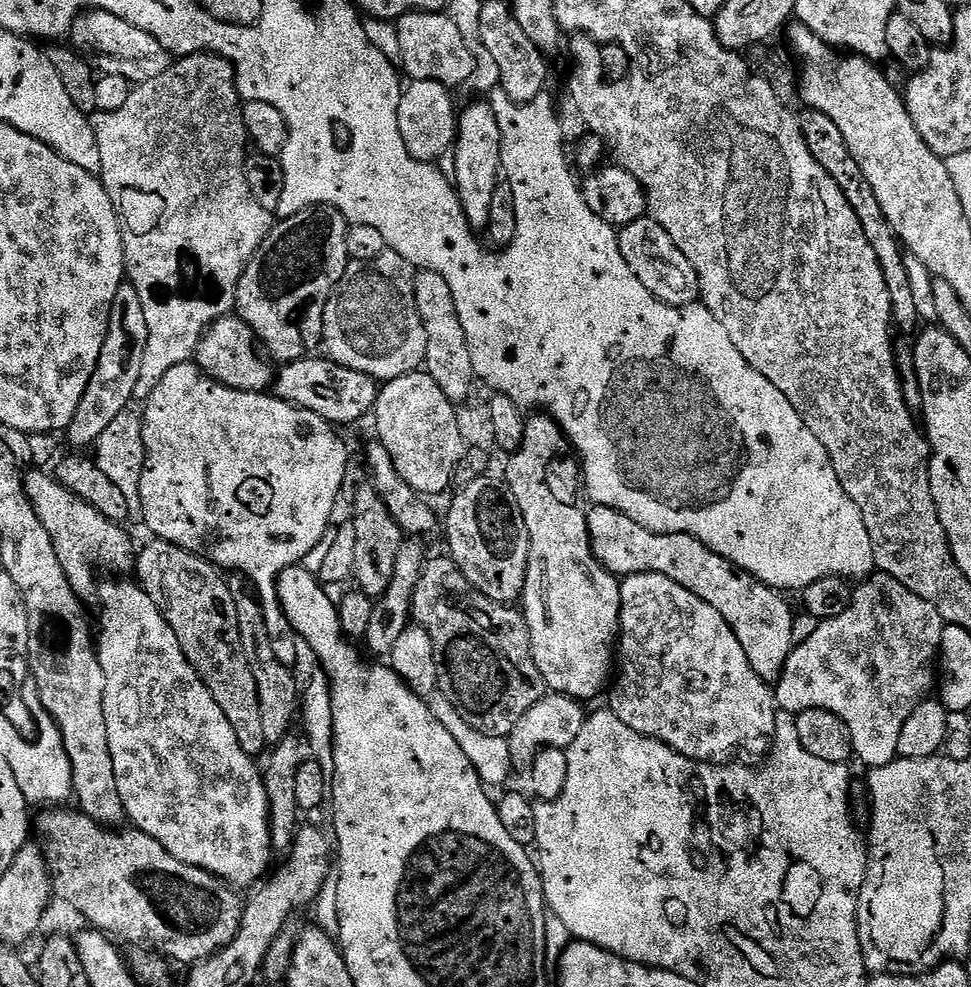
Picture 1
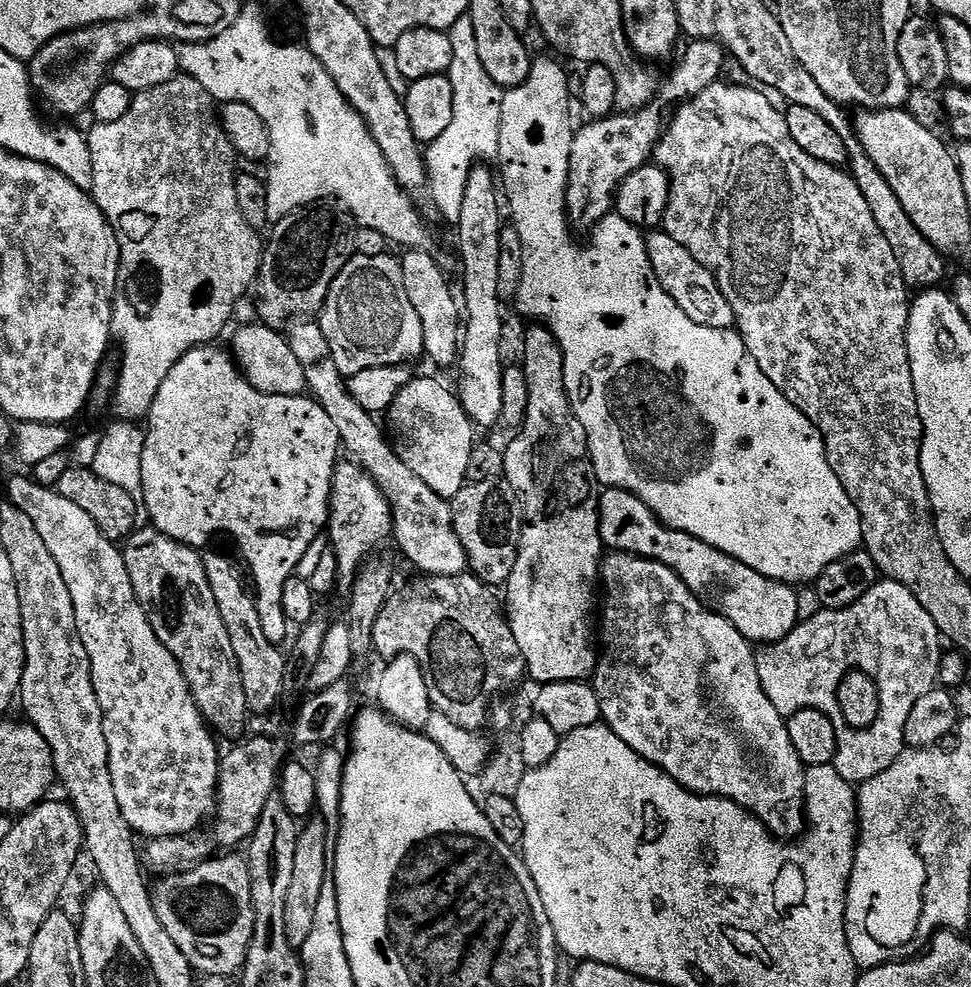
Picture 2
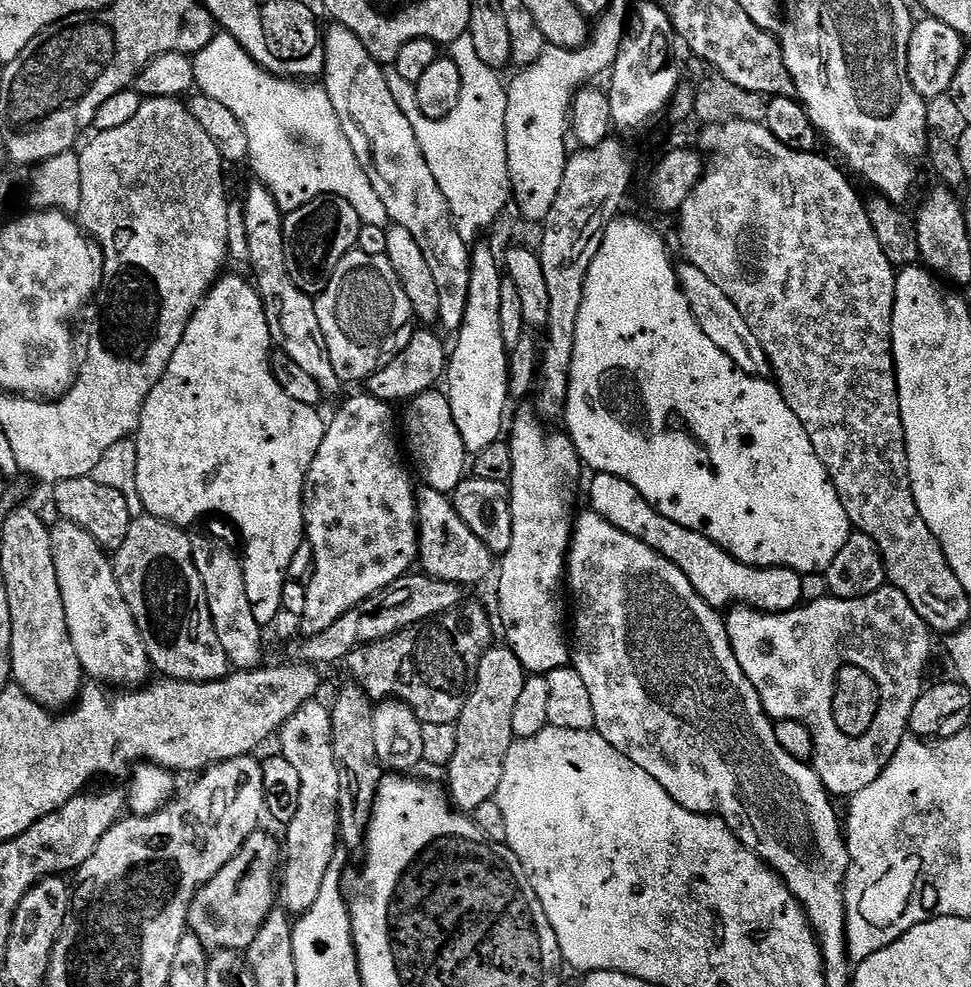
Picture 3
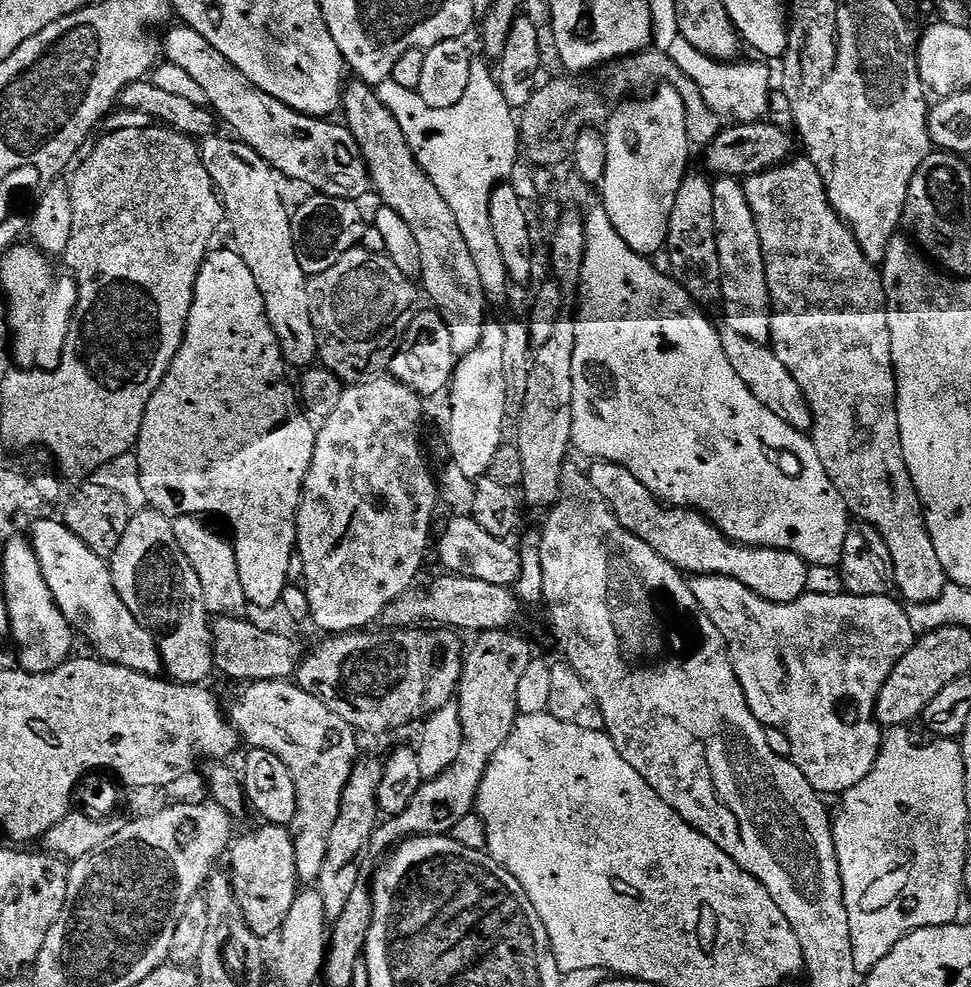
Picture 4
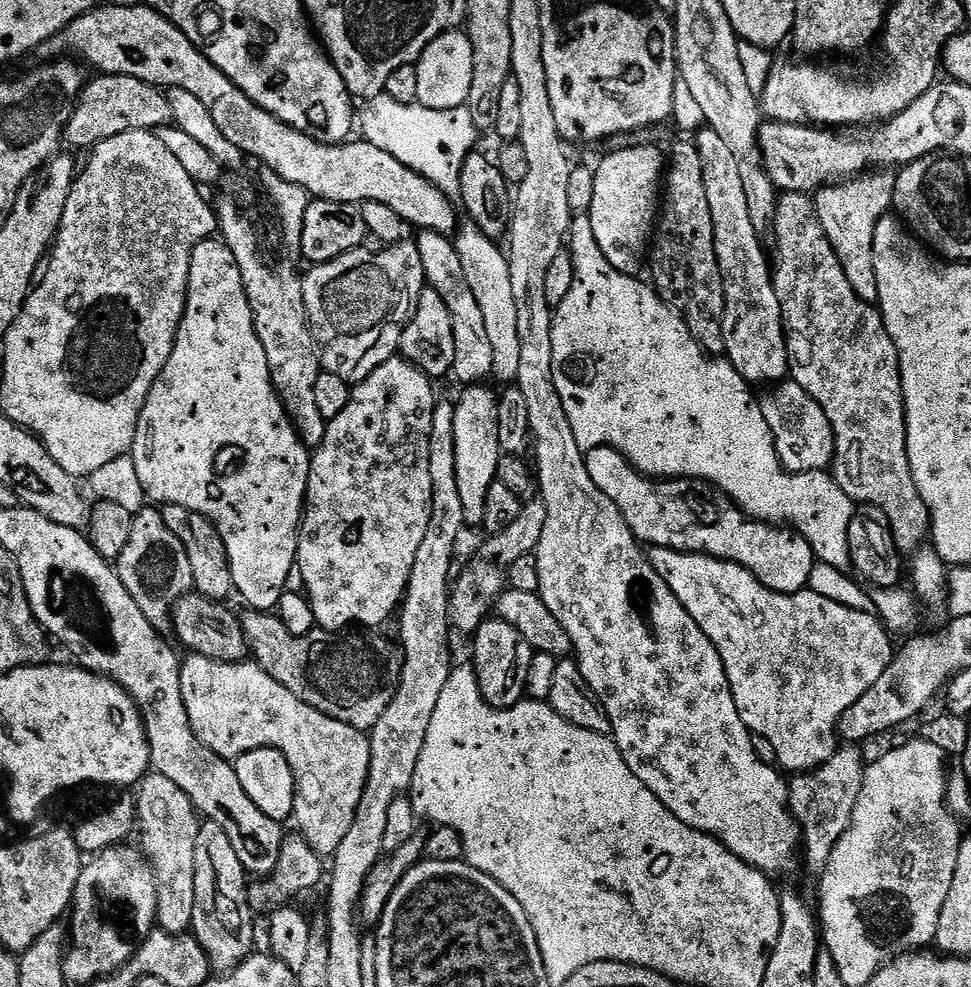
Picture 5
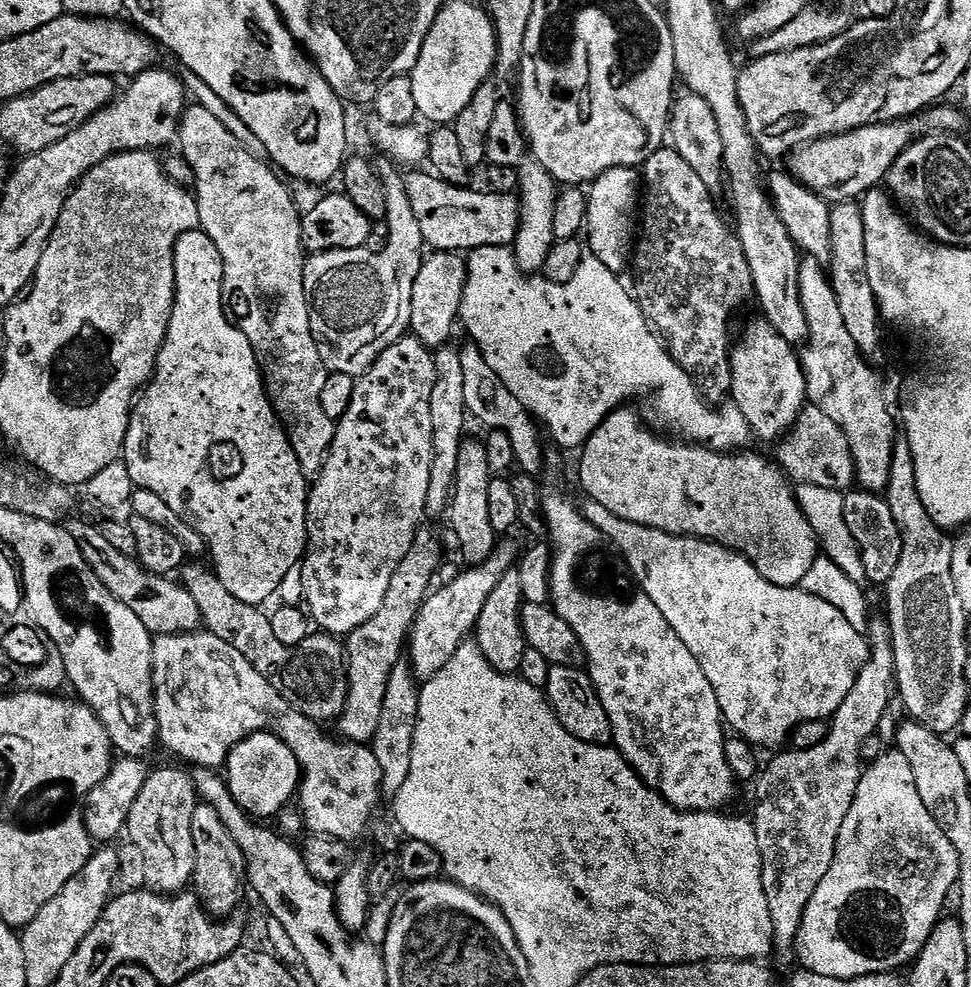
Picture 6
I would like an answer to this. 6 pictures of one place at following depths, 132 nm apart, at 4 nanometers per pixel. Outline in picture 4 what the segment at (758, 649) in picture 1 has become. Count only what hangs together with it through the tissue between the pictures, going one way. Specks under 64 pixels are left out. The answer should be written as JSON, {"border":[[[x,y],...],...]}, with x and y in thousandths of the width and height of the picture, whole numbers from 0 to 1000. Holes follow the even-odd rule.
{"border":[[[623,466],[611,469],[605,475],[606,486],[620,501],[636,529],[649,541],[661,545],[686,569],[705,582],[719,584],[747,584],[764,590],[777,602],[798,612],[813,612],[831,601],[833,572],[822,561],[800,555],[773,555],[759,551],[742,538],[728,523],[712,515],[689,513],[676,506],[649,476]]]}

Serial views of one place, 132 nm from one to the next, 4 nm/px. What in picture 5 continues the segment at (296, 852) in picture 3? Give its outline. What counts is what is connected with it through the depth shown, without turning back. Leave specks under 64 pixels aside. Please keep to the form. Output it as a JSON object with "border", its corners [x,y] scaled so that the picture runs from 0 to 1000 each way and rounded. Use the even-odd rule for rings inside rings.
{"border":[[[194,663],[188,666],[185,675],[185,694],[187,695],[187,711],[192,715],[192,723],[196,727],[196,736],[200,740],[202,747],[213,758],[220,760],[220,764],[225,764],[230,770],[240,772],[249,764],[253,764],[257,760],[266,760],[267,758],[281,758],[292,765],[295,772],[299,772],[301,783],[303,784],[303,792],[305,793],[303,832],[305,831],[306,837],[309,838],[306,839],[308,846],[312,847],[315,853],[319,853],[319,857],[332,869],[345,867],[348,857],[352,857],[352,849],[356,849],[357,843],[360,842],[360,836],[365,834],[365,825],[369,825],[369,813],[373,813],[373,800],[377,800],[377,788],[381,780],[380,747],[376,743],[369,741],[365,736],[356,736],[356,732],[348,732],[327,719],[323,719],[323,715],[315,715],[315,711],[311,711],[311,707],[303,707],[303,703],[299,703],[299,699],[295,699],[295,695],[290,695],[290,691],[282,691],[282,687],[278,687],[278,683],[274,683],[274,679],[270,679],[267,673],[263,671],[227,673],[223,669],[217,669],[211,665]]]}

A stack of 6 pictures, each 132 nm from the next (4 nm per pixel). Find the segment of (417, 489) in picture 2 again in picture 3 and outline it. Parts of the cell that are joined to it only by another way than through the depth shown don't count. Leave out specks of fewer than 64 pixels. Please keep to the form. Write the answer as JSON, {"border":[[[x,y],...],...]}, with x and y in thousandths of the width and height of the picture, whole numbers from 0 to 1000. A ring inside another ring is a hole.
{"border":[[[260,186],[251,205],[251,233],[257,270],[262,278],[260,284],[271,304],[281,350],[292,361],[302,364],[311,375],[315,375],[315,379],[319,379],[319,383],[327,387],[331,398],[346,397],[352,393],[352,386],[348,379],[344,379],[344,371],[340,368],[335,340],[327,327],[324,305],[302,289],[302,284],[295,274],[292,217],[271,186]],[[440,492],[434,493],[432,497],[429,497],[428,534],[433,536],[433,562],[430,567],[434,572],[437,570],[436,579],[440,581],[440,583],[475,594],[494,592],[506,580],[508,583],[508,572],[506,575],[505,572],[498,571],[501,556],[496,545],[492,545],[488,541],[488,537],[484,537],[484,533],[480,533],[480,529],[476,529],[476,525],[470,520],[470,514],[458,499]]]}

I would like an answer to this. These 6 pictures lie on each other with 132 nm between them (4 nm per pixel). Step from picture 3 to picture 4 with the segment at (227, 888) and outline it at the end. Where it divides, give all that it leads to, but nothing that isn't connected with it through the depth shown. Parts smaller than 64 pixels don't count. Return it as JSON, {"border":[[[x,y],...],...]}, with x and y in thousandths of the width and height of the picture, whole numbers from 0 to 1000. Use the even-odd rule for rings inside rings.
{"border":[[[272,833],[267,837],[269,839],[253,844],[248,851],[246,848],[238,856],[237,887],[239,901],[253,938],[257,938],[264,948],[277,950],[276,948],[283,949],[287,945],[295,934],[295,926],[299,926],[299,918],[303,918],[307,907],[305,866],[302,846],[294,836]]]}

